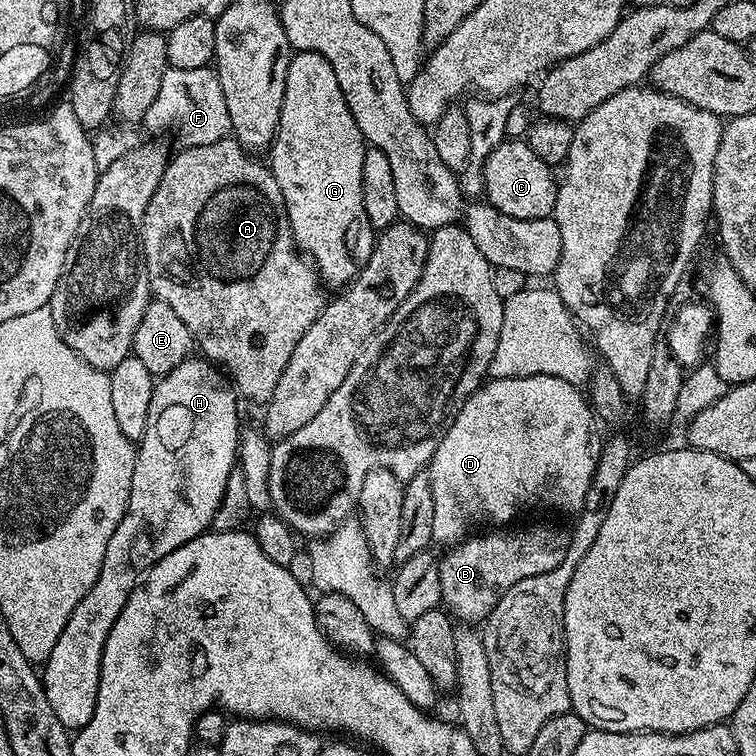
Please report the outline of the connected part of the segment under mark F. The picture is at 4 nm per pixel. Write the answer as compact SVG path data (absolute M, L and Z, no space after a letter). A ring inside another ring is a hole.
M215 67L198 70L168 68L166 74L162 74L158 98L154 98L150 110L146 110L142 124L152 132L173 132L181 149L210 146L225 139L231 133L232 123Z

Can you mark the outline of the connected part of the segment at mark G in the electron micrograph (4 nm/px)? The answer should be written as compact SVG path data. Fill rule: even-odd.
M296 52L289 59L286 70L286 94L282 98L276 137L270 145L270 167L286 202L297 249L310 257L321 281L325 285L333 284L336 290L355 280L358 271L356 251L360 244L371 245L374 240L374 229L362 206L362 158L365 147L364 135L358 130L354 114L350 114L346 106L342 86L338 86L334 66L330 66L322 54Z

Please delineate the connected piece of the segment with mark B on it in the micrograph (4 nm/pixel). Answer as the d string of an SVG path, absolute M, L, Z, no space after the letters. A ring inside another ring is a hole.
M532 524L529 528L512 530L484 530L481 536L469 535L459 546L447 549L445 556L439 557L440 562L440 599L443 607L457 621L468 626L476 626L487 621L489 614L498 606L500 599L510 590L510 586L518 586L522 578L534 578L534 574L546 574L546 570L554 570L562 558L566 558L566 550L572 537L569 529L551 528L548 524Z

